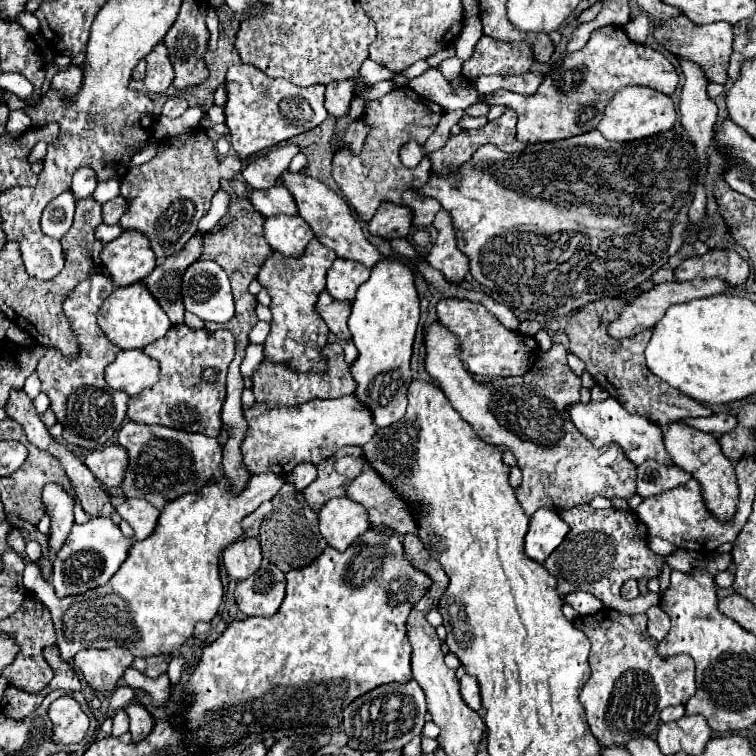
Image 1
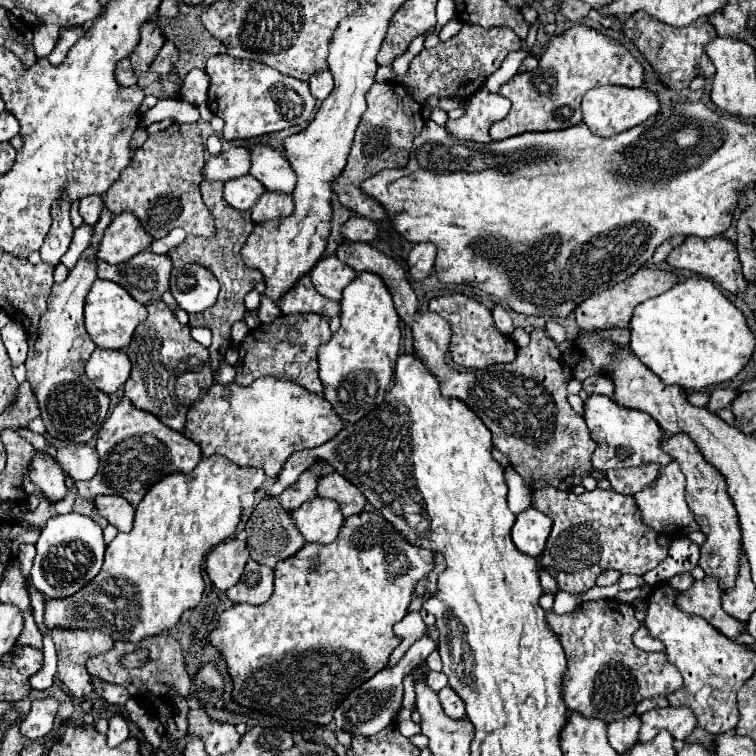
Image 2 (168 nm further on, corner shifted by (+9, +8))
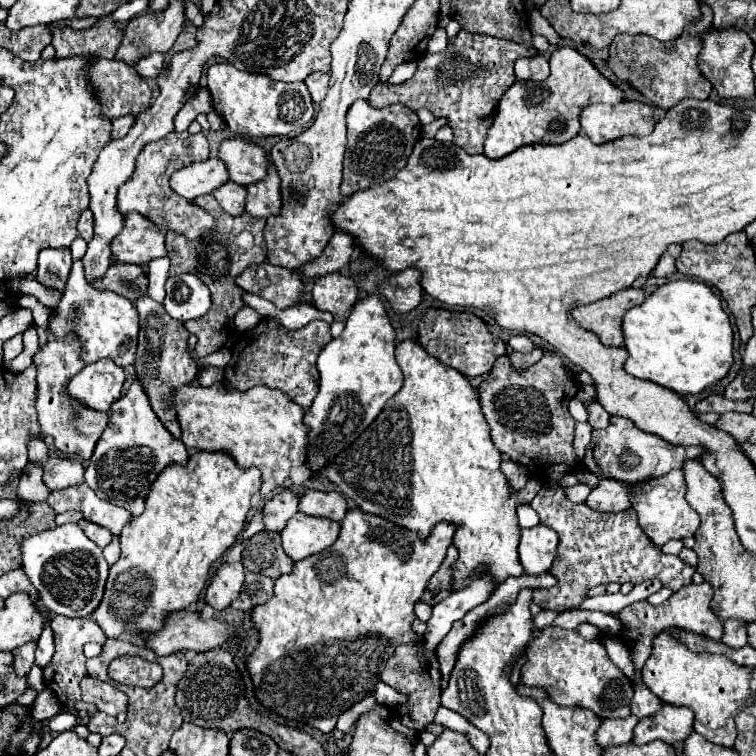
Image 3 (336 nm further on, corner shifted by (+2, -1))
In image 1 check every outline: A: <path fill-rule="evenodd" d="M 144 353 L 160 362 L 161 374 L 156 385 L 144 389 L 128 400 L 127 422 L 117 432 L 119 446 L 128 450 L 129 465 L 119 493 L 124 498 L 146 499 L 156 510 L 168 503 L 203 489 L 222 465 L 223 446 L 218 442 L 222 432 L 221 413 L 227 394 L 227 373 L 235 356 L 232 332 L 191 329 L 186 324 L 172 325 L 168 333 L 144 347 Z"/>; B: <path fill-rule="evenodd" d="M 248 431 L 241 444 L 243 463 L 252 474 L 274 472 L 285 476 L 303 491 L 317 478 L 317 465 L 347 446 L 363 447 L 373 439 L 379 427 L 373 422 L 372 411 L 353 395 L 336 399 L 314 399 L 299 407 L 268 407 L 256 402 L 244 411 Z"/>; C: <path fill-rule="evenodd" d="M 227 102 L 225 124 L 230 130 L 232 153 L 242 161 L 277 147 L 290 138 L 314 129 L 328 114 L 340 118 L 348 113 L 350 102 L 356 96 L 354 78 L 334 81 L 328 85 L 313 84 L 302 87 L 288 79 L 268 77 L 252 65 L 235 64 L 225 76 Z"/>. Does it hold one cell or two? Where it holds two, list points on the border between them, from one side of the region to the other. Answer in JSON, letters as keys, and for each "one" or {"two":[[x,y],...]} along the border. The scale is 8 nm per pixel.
{"A":{"two":[[127,420],[143,424],[161,424],[177,430],[199,432],[217,438]]},"B":{"two":[[316,465],[311,462],[300,462],[285,476]]},"C":{"two":[[325,86],[324,108],[329,113]]}}

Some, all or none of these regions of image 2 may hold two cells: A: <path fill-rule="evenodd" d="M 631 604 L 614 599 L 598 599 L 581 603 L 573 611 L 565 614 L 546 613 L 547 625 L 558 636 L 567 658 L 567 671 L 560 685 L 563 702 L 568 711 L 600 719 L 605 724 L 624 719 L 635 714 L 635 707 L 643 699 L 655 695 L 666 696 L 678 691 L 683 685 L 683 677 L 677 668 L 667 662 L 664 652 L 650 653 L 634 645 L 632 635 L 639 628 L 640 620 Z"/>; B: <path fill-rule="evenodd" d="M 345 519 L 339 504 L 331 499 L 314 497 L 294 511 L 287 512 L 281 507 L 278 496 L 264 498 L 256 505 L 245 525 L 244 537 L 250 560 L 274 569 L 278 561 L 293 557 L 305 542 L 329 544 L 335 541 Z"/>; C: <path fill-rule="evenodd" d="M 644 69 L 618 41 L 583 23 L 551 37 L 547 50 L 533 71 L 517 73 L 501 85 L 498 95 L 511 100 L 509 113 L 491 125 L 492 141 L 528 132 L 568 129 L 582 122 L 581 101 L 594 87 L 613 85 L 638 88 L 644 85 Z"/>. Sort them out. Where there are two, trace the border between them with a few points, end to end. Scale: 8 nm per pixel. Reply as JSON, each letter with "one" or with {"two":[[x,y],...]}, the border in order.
{"A":"one","B":{"two":[[290,512],[294,527],[305,541]]},"C":"one"}

